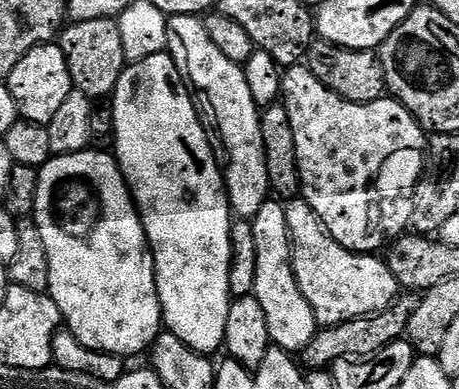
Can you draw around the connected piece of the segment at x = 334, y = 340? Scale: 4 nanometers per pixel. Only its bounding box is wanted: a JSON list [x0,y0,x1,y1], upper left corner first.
[300,291,420,370]

